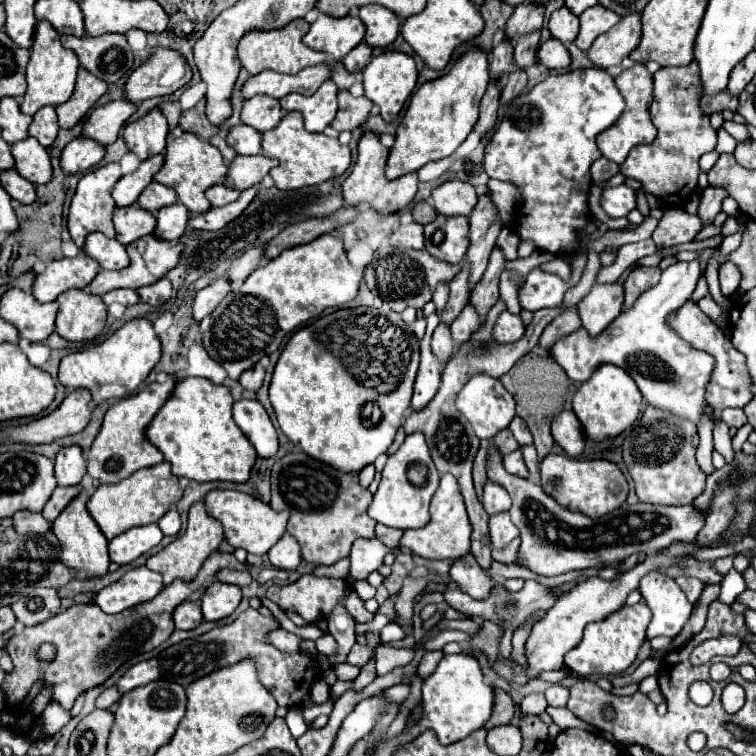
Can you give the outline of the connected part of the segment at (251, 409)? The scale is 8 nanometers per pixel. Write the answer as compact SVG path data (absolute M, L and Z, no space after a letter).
M237 400L233 404L233 420L251 440L261 458L271 458L277 454L277 430L259 400Z

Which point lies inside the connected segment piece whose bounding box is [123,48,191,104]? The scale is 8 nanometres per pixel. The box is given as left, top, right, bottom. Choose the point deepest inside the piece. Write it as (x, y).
(145, 82)

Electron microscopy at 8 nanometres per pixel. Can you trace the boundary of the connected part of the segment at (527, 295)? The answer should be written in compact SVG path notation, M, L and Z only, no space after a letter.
M585 256L581 258L575 258L571 268L573 268L573 276L569 282L563 282L559 276L555 274L549 274L541 268L535 268L529 272L525 284L521 286L519 290L519 304L525 308L525 310L531 310L531 312L537 312L541 308L553 308L553 306L559 306L563 302L563 294L575 286L583 274L583 266L585 266Z

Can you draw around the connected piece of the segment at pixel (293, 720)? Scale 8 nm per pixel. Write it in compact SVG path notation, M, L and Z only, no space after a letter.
M289 708L285 720L287 720L287 726L289 726L293 738L299 738L299 736L303 736L303 734L307 732L307 724L305 724L305 720L301 718L301 712L299 712L297 708Z

